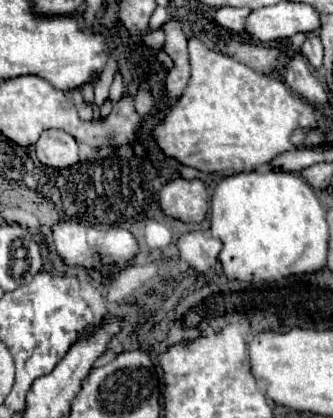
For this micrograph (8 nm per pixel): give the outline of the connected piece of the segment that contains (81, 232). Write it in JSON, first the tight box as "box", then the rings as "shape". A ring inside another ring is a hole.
{"box":[54,223,138,281],"shape":[[[58,223],[54,225],[54,247],[64,257],[68,265],[80,265],[90,269],[90,275],[94,281],[104,281],[102,271],[108,271],[110,275],[118,275],[122,269],[126,269],[128,261],[138,253],[138,243],[132,233],[126,229],[108,229],[100,231],[96,227],[84,227],[80,223]]]}

